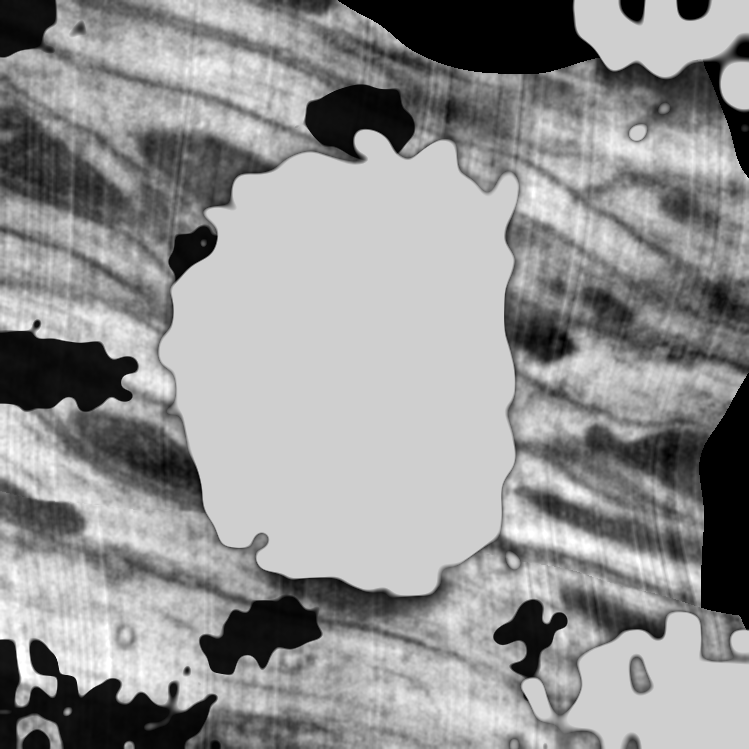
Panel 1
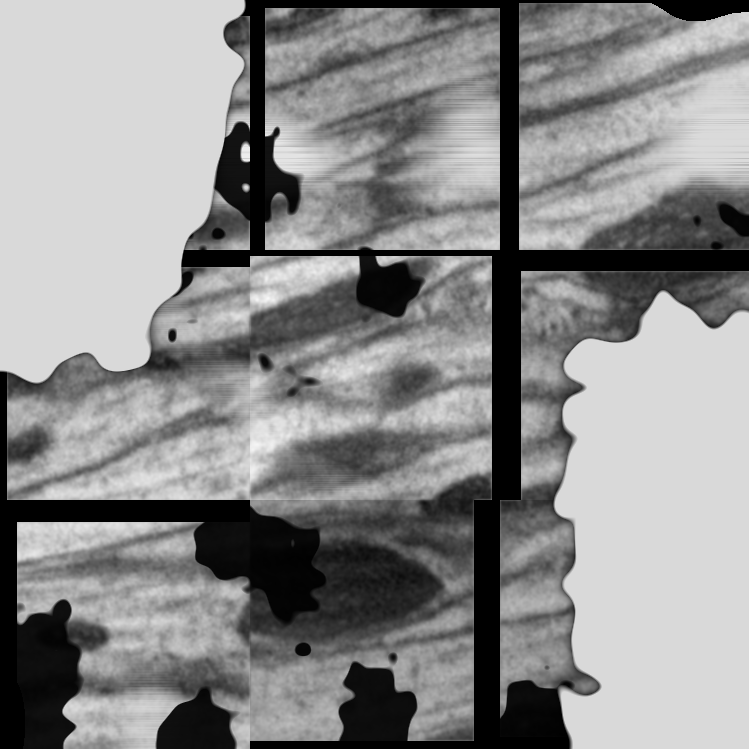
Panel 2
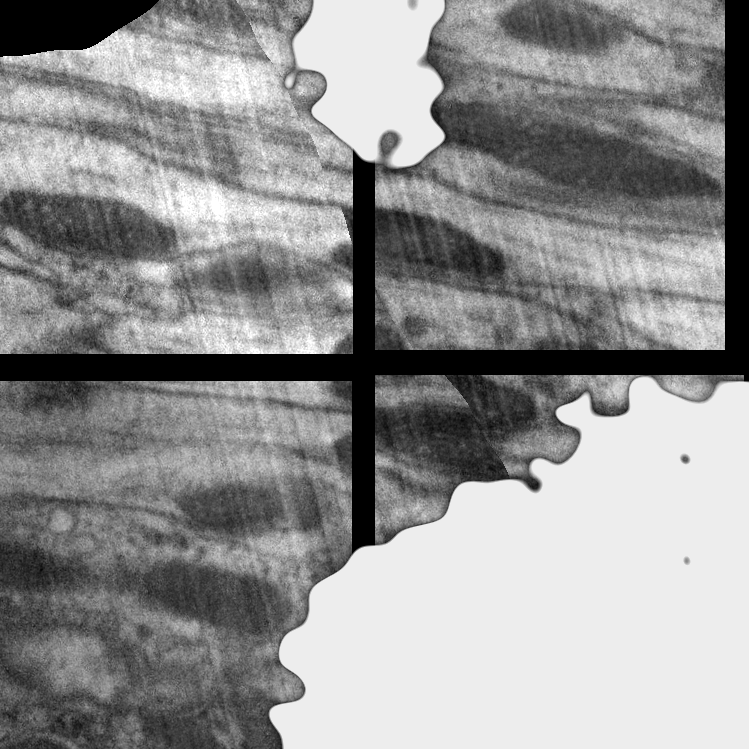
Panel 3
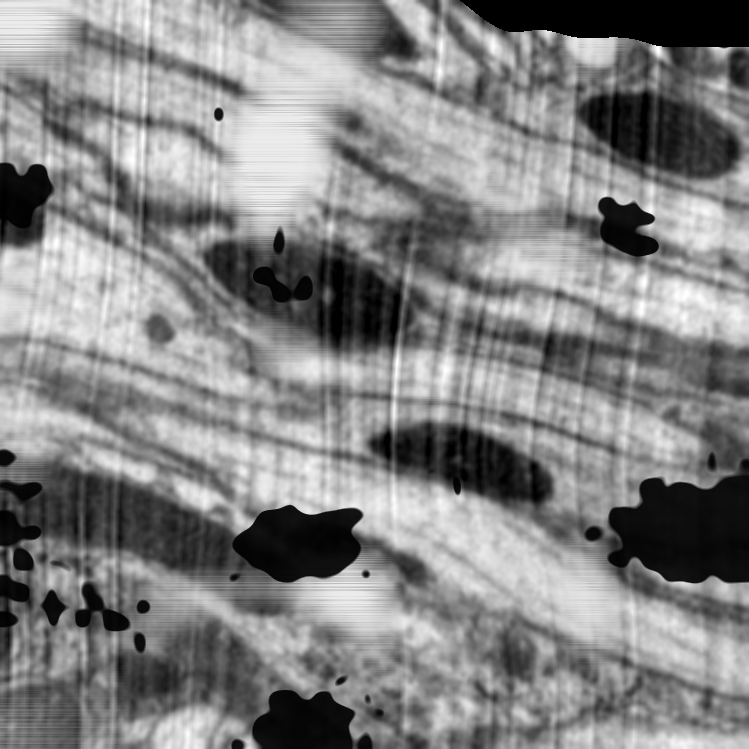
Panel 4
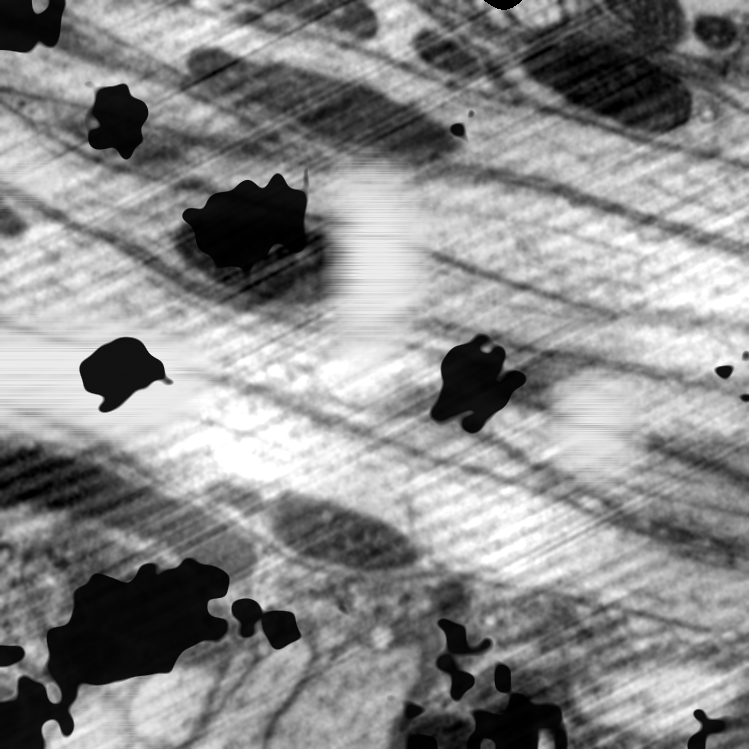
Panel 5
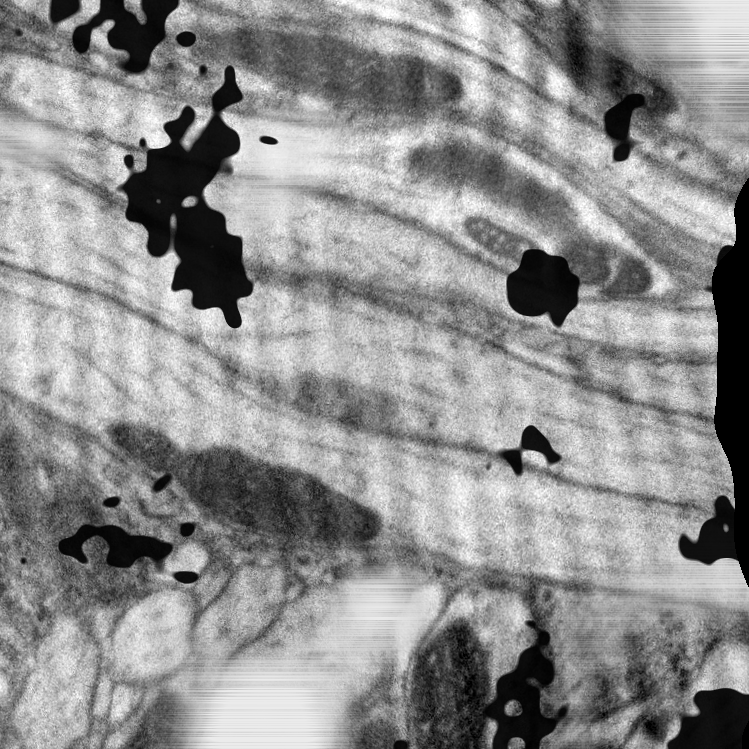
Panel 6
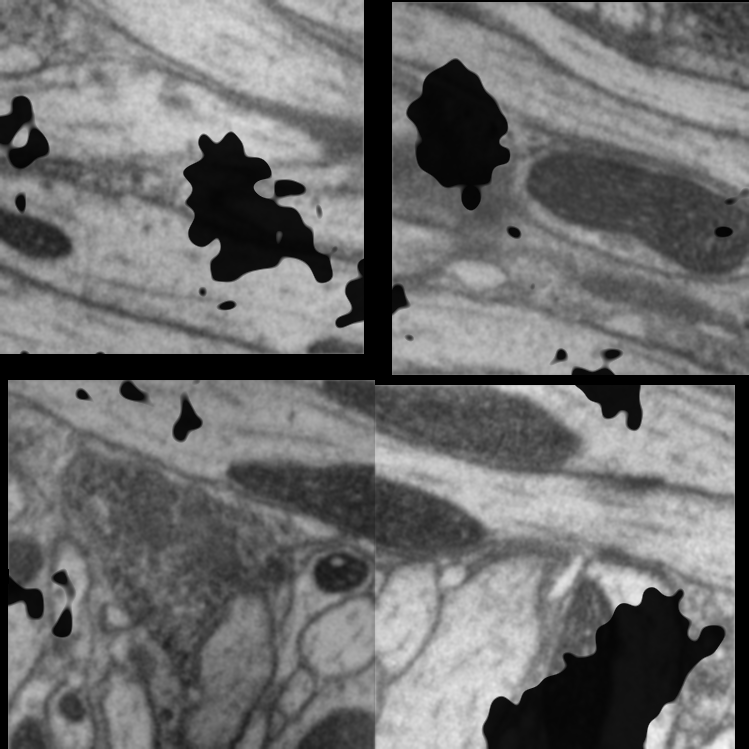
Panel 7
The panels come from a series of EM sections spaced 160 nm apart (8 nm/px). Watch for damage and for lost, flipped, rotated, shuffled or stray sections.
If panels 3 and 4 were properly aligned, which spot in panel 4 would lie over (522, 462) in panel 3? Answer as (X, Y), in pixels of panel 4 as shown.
(534, 537)

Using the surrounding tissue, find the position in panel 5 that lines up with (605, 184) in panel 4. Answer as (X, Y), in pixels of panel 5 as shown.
(544, 133)

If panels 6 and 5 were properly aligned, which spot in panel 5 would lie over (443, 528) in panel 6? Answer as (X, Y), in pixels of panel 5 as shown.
(503, 552)

